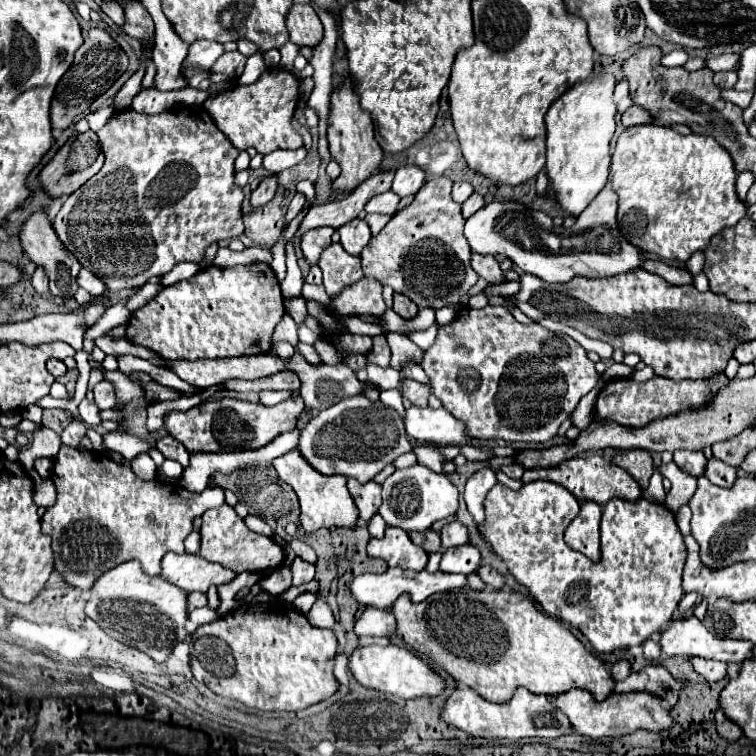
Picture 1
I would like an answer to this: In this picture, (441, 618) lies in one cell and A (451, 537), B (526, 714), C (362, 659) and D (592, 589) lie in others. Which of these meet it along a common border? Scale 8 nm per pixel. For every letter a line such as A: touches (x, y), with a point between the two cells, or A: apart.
A: apart
B: touches (508, 699)
C: touches (414, 652)
D: touches (550, 615)

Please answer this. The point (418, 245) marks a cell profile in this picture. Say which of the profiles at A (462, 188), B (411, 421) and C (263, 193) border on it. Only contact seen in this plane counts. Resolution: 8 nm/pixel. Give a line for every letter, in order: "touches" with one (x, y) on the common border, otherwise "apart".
A: touches (452, 197)
B: apart
C: apart

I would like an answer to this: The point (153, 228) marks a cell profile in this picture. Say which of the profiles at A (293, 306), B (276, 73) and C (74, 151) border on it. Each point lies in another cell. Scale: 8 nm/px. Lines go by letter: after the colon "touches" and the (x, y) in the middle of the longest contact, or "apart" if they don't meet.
A: apart
B: touches (218, 128)
C: touches (99, 170)

